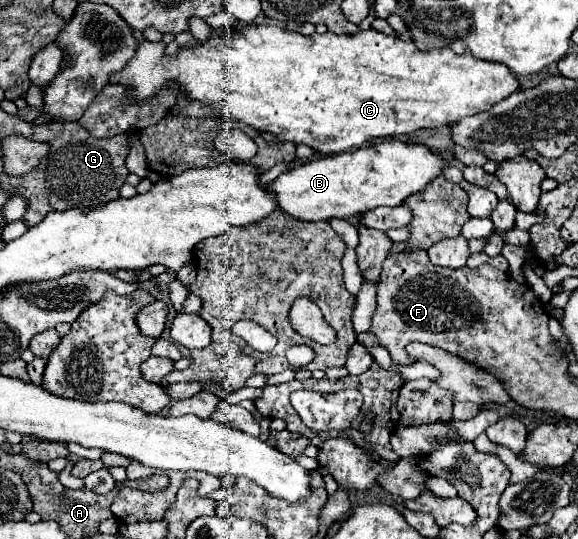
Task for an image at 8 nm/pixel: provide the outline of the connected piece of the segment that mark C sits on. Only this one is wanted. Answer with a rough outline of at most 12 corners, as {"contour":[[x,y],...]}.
{"contour":[[247,25],[111,83],[167,79],[321,155],[443,127],[507,65],[369,27]]}

